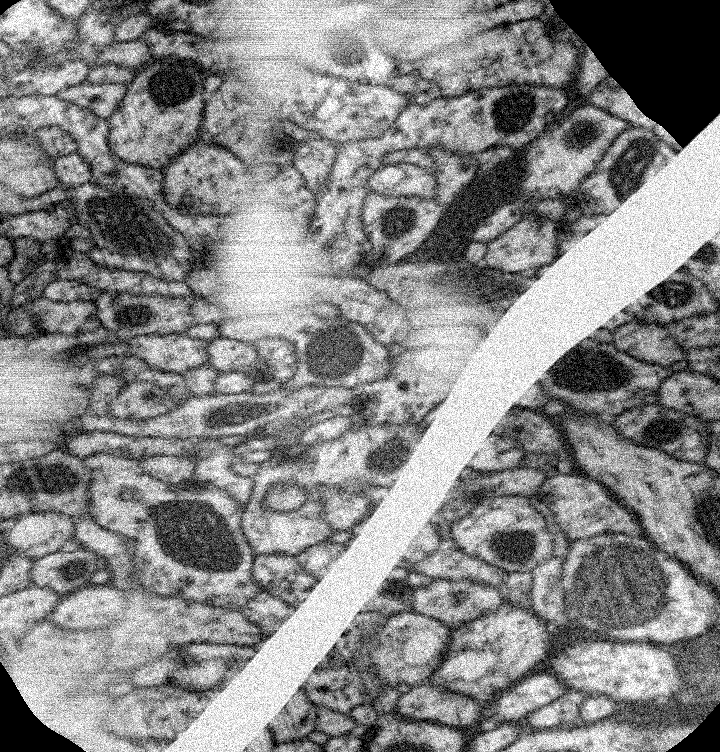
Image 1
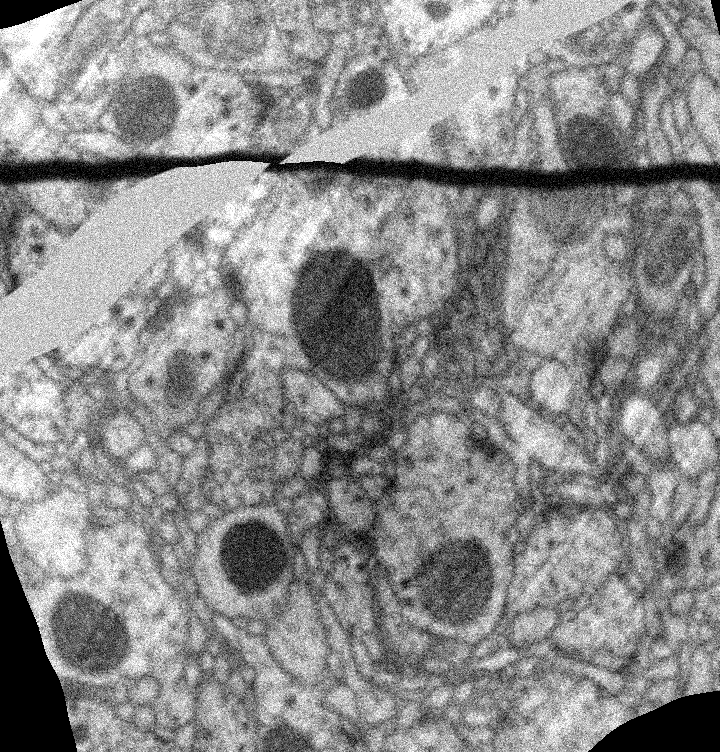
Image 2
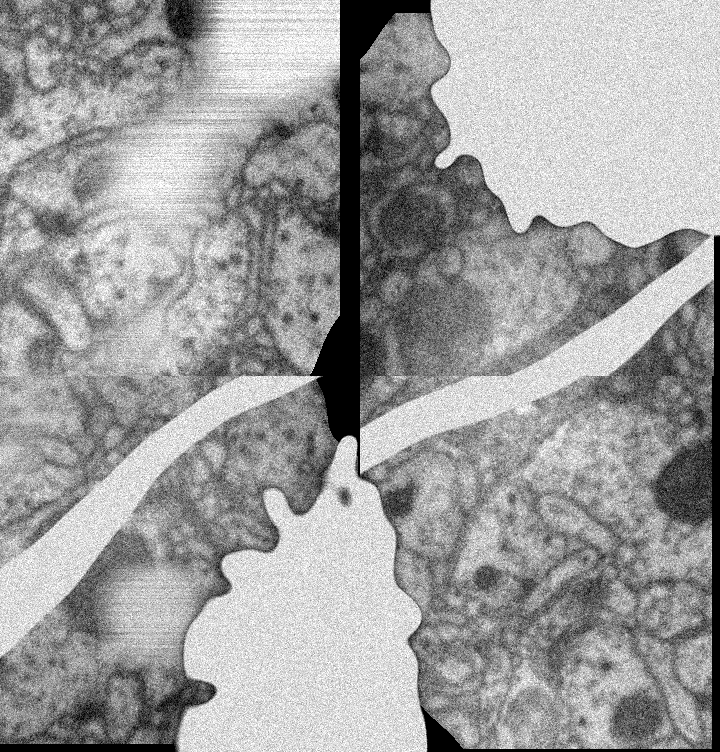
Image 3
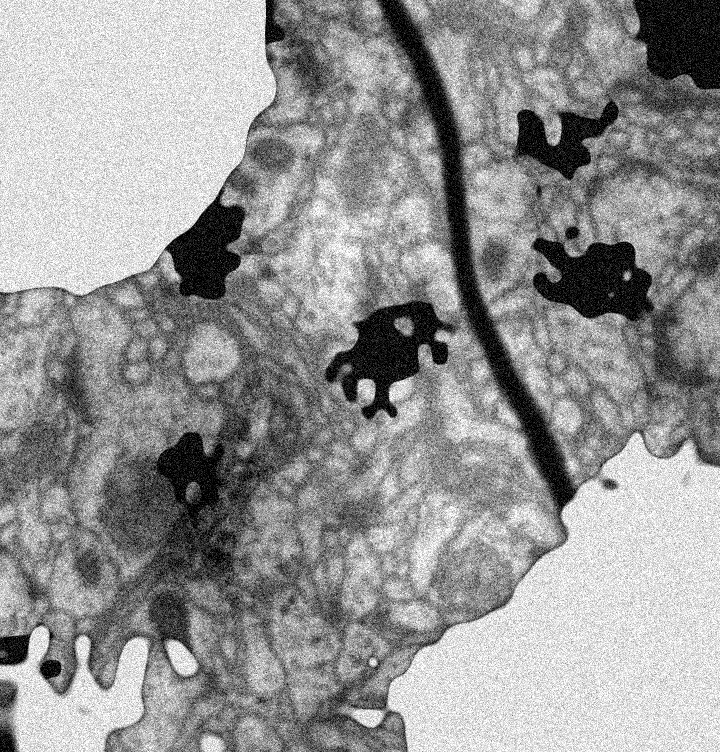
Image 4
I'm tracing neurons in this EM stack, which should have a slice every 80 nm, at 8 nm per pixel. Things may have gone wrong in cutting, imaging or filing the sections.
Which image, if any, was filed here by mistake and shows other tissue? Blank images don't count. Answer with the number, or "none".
1

